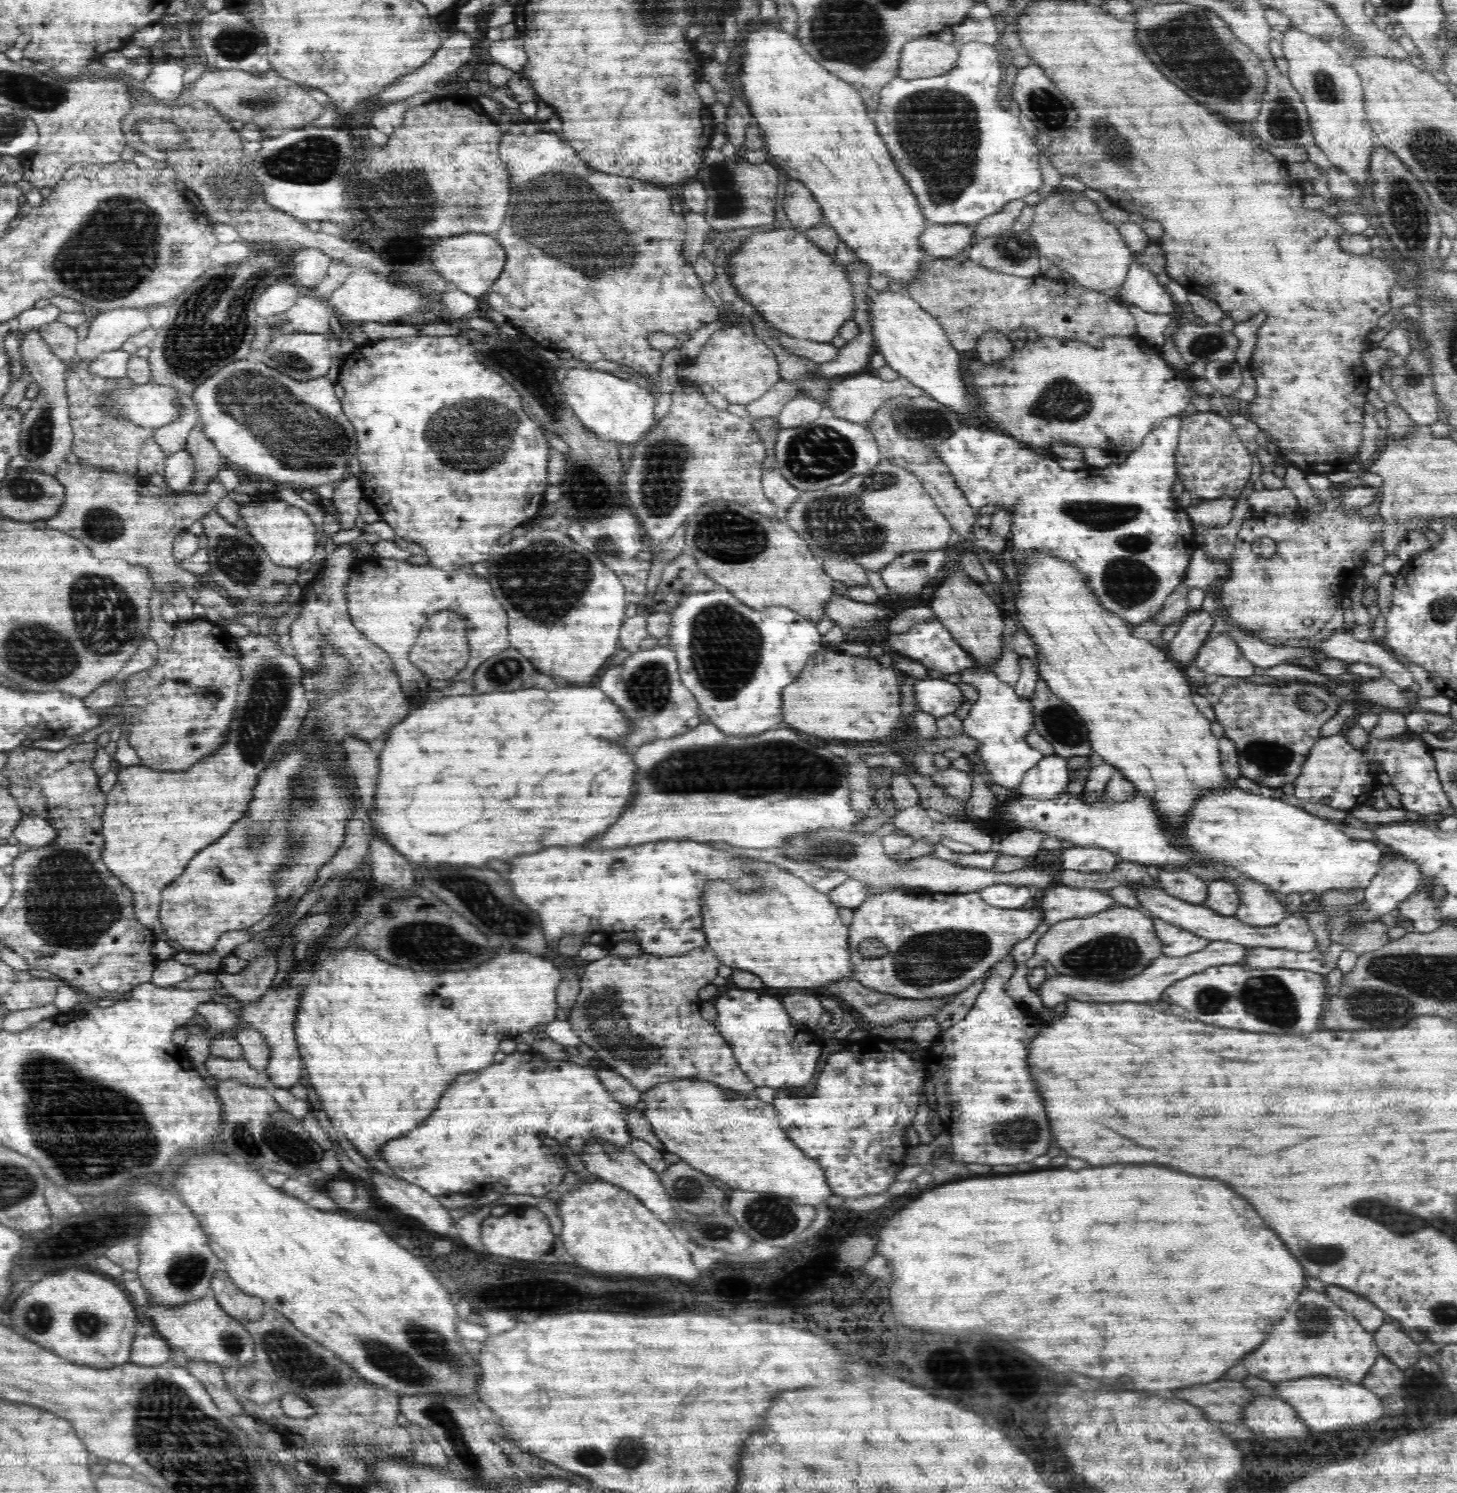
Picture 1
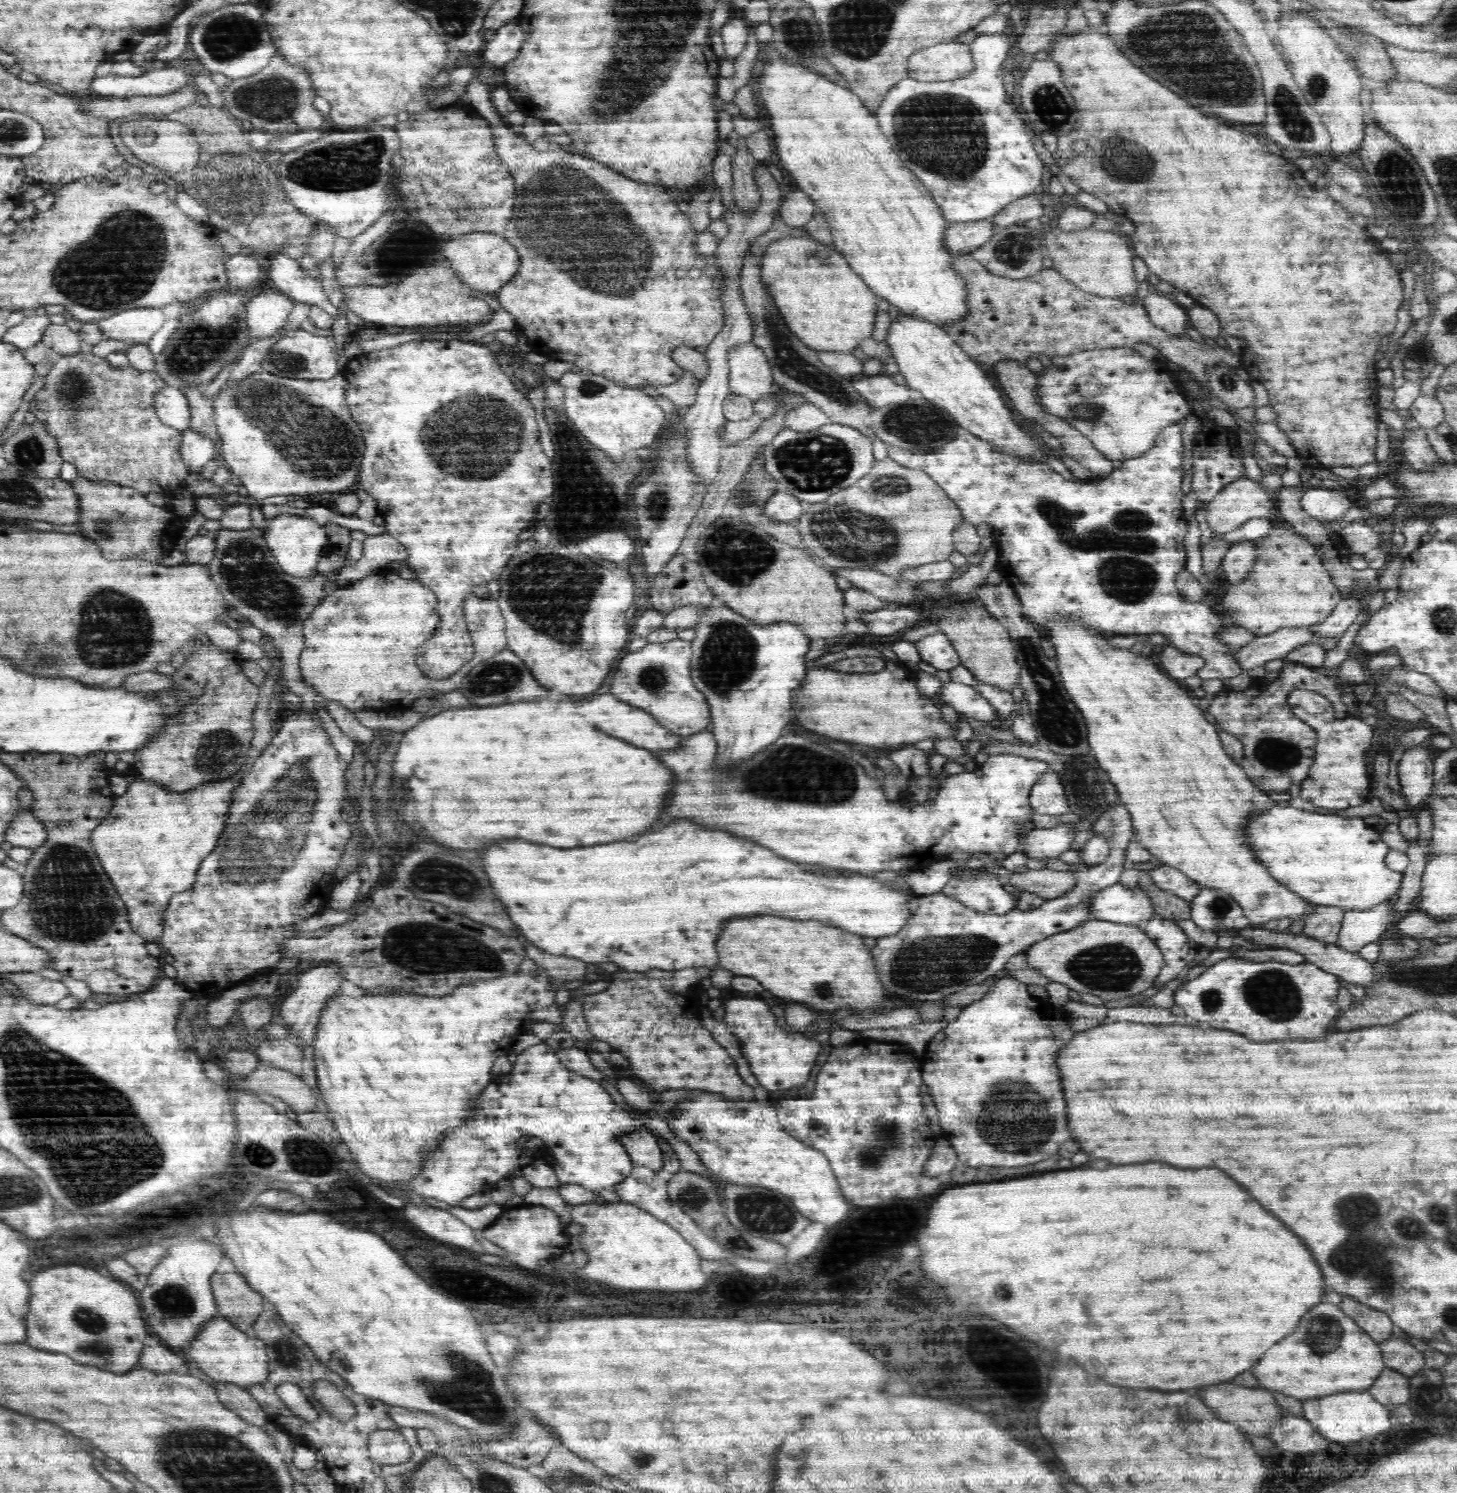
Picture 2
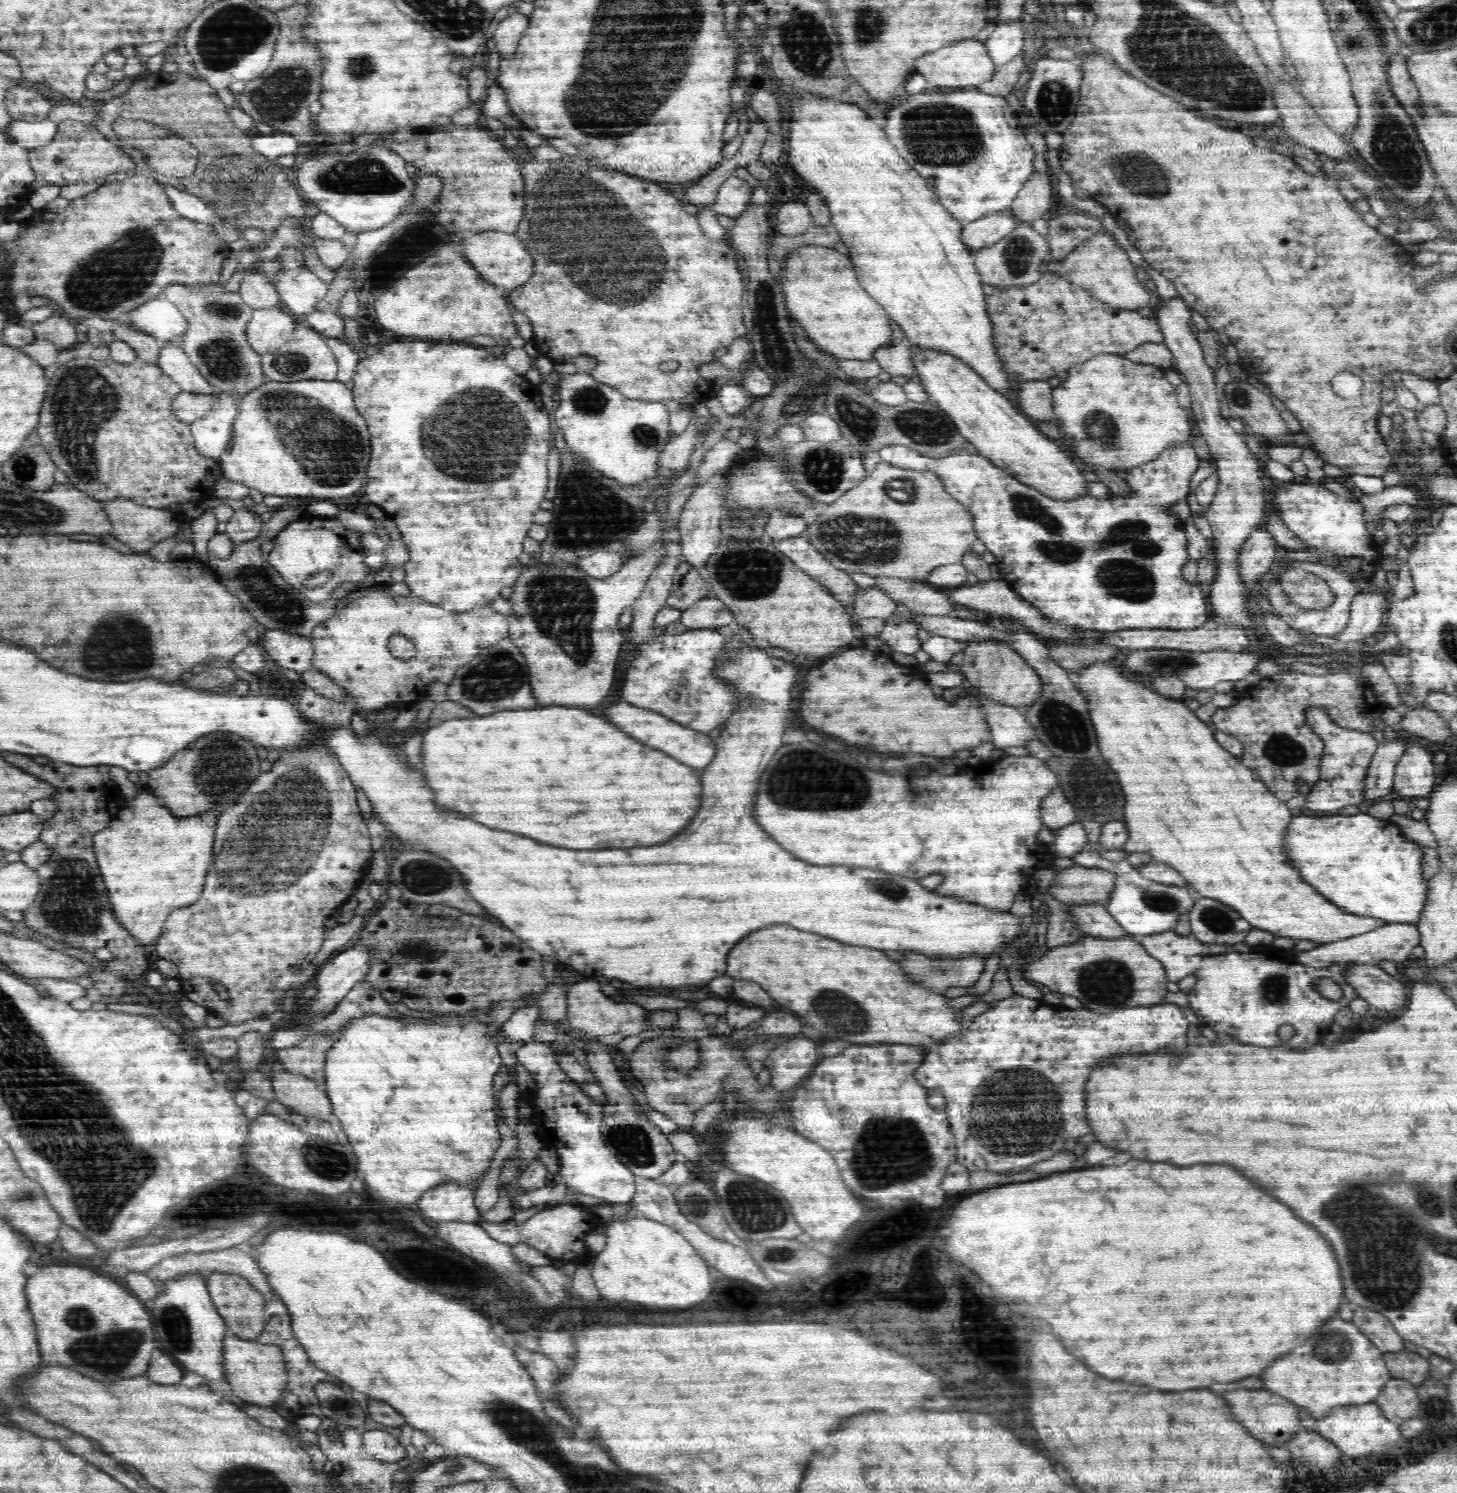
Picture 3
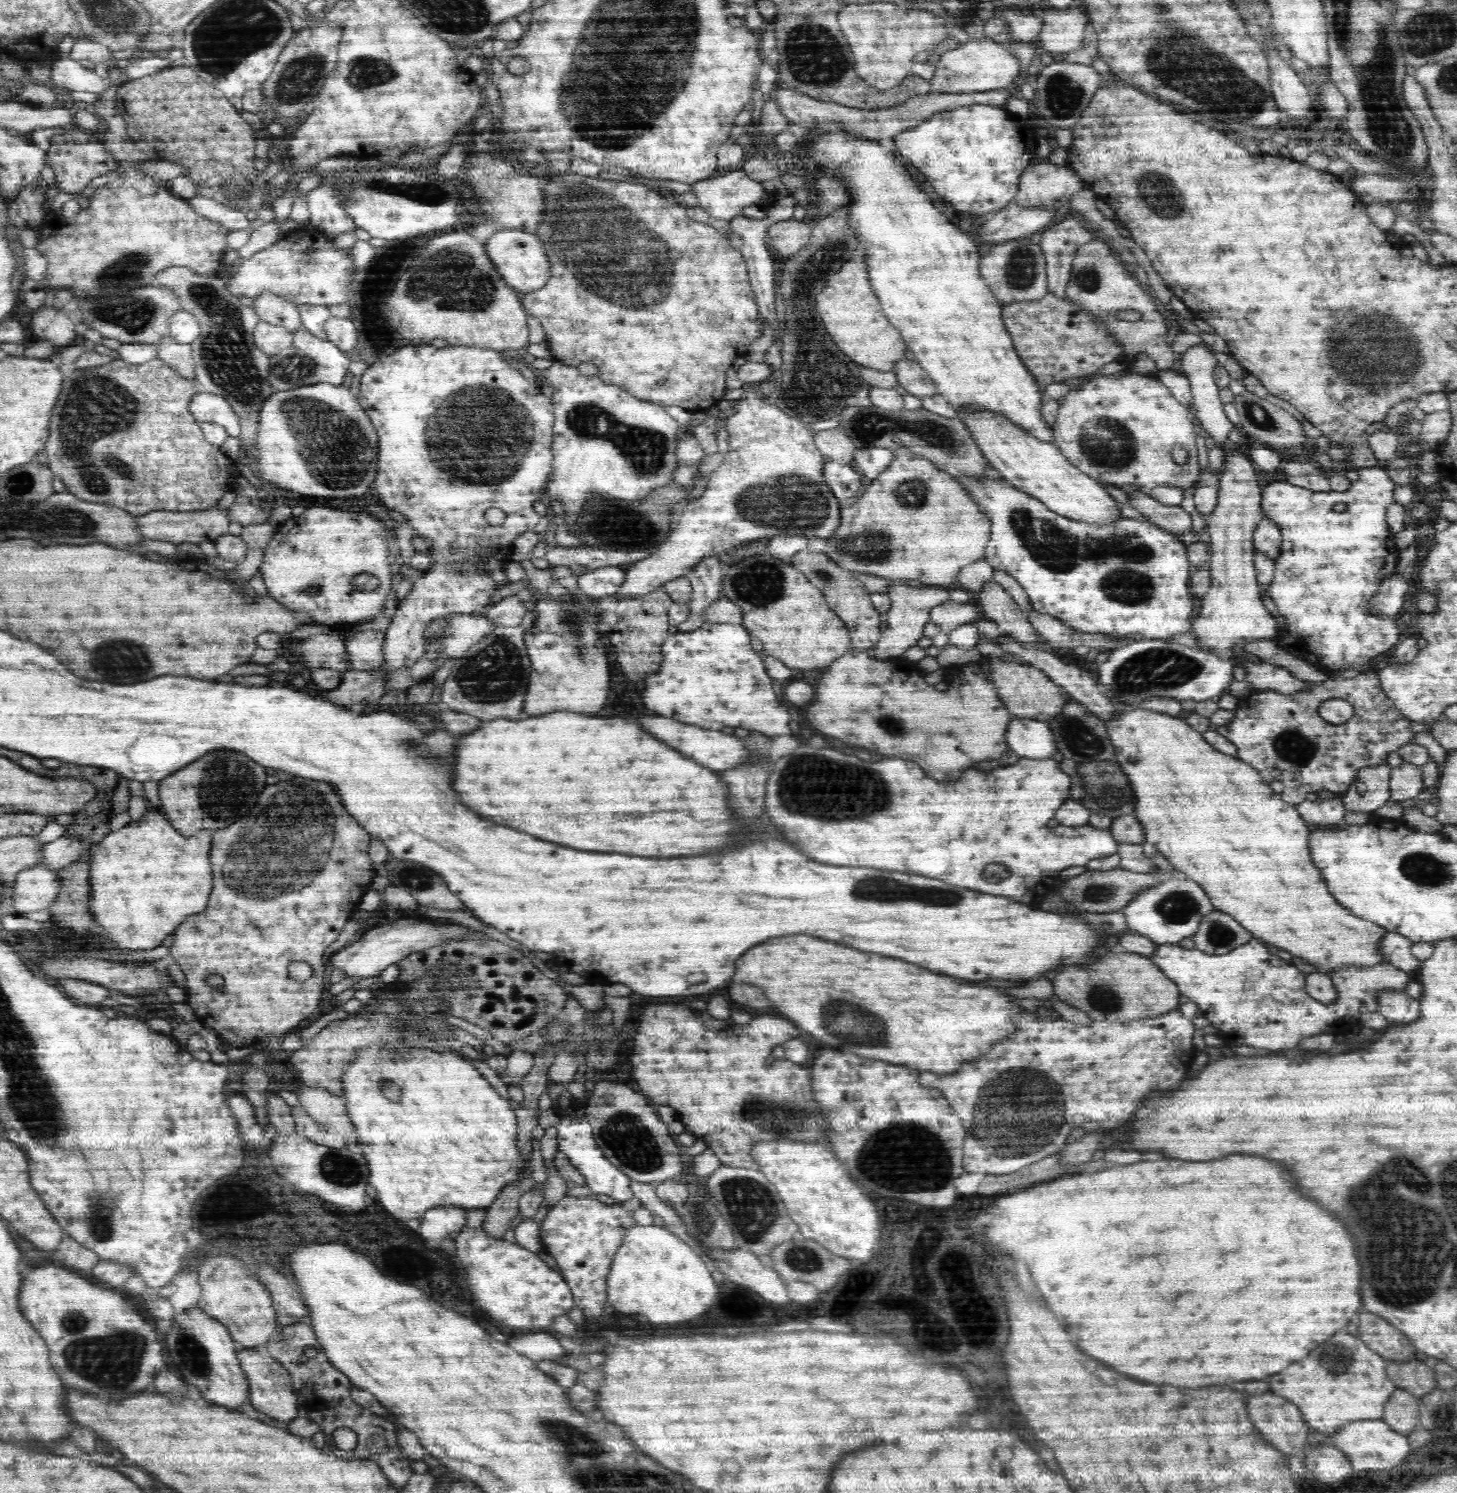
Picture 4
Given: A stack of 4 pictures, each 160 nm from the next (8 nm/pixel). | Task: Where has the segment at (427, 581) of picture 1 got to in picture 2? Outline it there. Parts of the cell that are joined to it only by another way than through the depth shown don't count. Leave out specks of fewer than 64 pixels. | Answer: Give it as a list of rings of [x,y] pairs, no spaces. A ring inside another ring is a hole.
[[[386,568],[386,576],[380,576],[380,574],[370,574],[367,575],[366,578],[359,579],[358,582],[351,583],[350,585],[344,587],[338,587],[338,589],[332,591],[332,593],[314,610],[311,611],[311,614],[307,616],[306,622],[303,622],[303,633],[304,633],[304,647],[300,654],[299,658],[299,674],[302,676],[303,684],[307,684],[315,694],[324,697],[324,700],[330,700],[337,702],[337,704],[344,705],[344,707],[352,710],[374,710],[377,712],[381,712],[384,708],[398,708],[399,710],[408,709],[404,708],[404,706],[412,706],[412,701],[416,700],[416,698],[422,698],[424,696],[428,696],[428,698],[432,698],[432,696],[436,696],[438,692],[452,692],[452,690],[456,690],[456,688],[460,688],[460,684],[462,684],[462,680],[464,680],[464,676],[472,670],[479,662],[484,662],[489,658],[492,658],[495,654],[498,654],[501,650],[507,648],[507,636],[506,636],[506,621],[501,613],[499,604],[497,602],[496,596],[489,596],[483,599],[476,598],[473,595],[466,595],[463,598],[463,609],[465,622],[467,625],[467,630],[469,631],[470,638],[473,642],[474,654],[470,661],[466,662],[465,665],[461,666],[461,669],[458,672],[454,673],[454,676],[450,675],[446,677],[444,680],[440,681],[438,679],[432,679],[427,677],[419,668],[418,665],[415,664],[414,655],[420,644],[426,642],[428,638],[431,638],[433,632],[438,629],[439,626],[439,612],[436,610],[437,608],[437,597],[436,593],[434,593],[434,589],[432,587],[425,586],[424,583],[419,582],[406,582],[406,580],[402,580],[402,578],[398,578],[396,576],[396,572],[388,572],[388,568]]]

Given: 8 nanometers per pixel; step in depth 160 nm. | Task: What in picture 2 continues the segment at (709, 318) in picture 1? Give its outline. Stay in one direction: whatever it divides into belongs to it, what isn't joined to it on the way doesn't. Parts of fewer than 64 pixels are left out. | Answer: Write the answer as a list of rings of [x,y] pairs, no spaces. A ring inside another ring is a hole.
[[[474,77],[466,88],[466,94],[461,100],[468,102],[471,109],[477,110],[482,118],[486,118],[492,133],[494,133],[494,148],[498,150],[498,156],[502,162],[508,166],[508,170],[512,173],[515,180],[515,198],[514,208],[511,211],[511,218],[507,223],[502,236],[514,246],[515,252],[518,253],[520,263],[518,270],[514,274],[514,278],[510,282],[504,283],[499,292],[496,292],[501,308],[509,312],[518,324],[516,332],[523,334],[527,338],[528,344],[534,348],[533,353],[547,357],[550,361],[571,362],[579,366],[582,371],[609,378],[621,386],[637,387],[638,390],[646,388],[646,386],[666,386],[666,384],[674,384],[676,380],[680,380],[684,376],[684,369],[680,368],[672,360],[672,350],[679,348],[678,346],[687,346],[696,349],[697,346],[708,346],[711,340],[723,328],[723,302],[720,302],[720,286],[721,276],[715,268],[714,256],[704,256],[698,251],[696,240],[699,233],[694,230],[687,213],[682,213],[677,203],[670,200],[670,196],[660,185],[632,182],[630,178],[622,178],[622,174],[614,174],[614,170],[590,160],[590,158],[582,158],[578,154],[566,154],[564,150],[556,150],[556,152],[536,152],[526,140],[522,140],[520,136],[516,136],[516,126],[506,126],[502,116],[492,103],[492,88],[482,83]],[[556,174],[556,180],[552,182],[552,186],[546,186],[546,178]],[[576,174],[580,174],[580,182],[574,184]],[[538,178],[538,180],[534,180]],[[544,242],[554,242],[554,244],[544,244]],[[582,284],[582,286],[580,286]],[[624,290],[628,292],[624,295]],[[607,292],[608,294],[604,294]]]

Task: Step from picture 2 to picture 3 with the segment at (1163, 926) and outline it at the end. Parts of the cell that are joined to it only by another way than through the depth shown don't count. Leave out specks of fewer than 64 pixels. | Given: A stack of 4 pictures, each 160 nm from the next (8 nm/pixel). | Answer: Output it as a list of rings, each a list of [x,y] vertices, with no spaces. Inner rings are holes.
[[[1173,930],[1162,934],[1137,935],[1136,940],[1158,959],[1170,982],[1178,983],[1186,976],[1196,976],[1196,984],[1188,994],[1191,1009],[1220,1036],[1242,1038],[1252,1046],[1314,1046],[1316,1034],[1322,1040],[1333,1023],[1334,1016],[1357,997],[1356,989],[1346,981],[1342,965],[1312,968],[1300,962],[1286,963],[1270,958],[1259,947],[1227,946],[1218,950],[1200,942],[1192,933],[1180,936]],[[1319,978],[1332,979],[1342,989],[1342,998],[1332,1002],[1322,998],[1313,987]],[[1284,986],[1284,988],[1280,988]],[[1282,1024],[1292,1024],[1298,1036],[1284,1042],[1278,1036]]]

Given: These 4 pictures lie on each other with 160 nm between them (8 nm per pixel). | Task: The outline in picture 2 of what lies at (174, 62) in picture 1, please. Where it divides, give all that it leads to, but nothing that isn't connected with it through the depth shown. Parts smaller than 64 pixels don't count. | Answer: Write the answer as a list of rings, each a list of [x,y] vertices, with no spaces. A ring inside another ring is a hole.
[[[149,67],[146,73],[137,77],[118,76],[113,72],[107,76],[94,77],[89,90],[102,97],[168,96],[186,87],[189,77],[189,71],[183,67]]]

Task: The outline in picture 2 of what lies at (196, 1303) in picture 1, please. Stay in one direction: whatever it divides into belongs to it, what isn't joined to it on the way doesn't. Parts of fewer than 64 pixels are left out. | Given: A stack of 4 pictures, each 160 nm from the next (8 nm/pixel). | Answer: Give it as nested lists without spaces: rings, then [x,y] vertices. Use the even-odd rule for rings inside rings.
[[[217,1314],[203,1324],[195,1335],[198,1335],[198,1340],[188,1350],[188,1356],[192,1356],[200,1370],[216,1382],[235,1384],[246,1389],[250,1383],[262,1383],[267,1378],[266,1345],[251,1333],[238,1330],[230,1320]]]

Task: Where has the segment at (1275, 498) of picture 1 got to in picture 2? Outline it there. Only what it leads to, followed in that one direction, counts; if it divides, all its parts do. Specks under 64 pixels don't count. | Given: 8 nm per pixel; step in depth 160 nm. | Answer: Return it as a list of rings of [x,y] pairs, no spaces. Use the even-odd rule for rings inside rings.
[[[1242,475],[1240,478],[1233,480],[1227,484],[1210,502],[1206,504],[1205,518],[1213,532],[1226,534],[1232,532],[1236,528],[1240,528],[1242,524],[1246,524],[1251,518],[1267,518],[1276,516],[1280,509],[1276,510],[1276,499],[1270,494],[1260,482],[1255,482],[1249,477]]]

